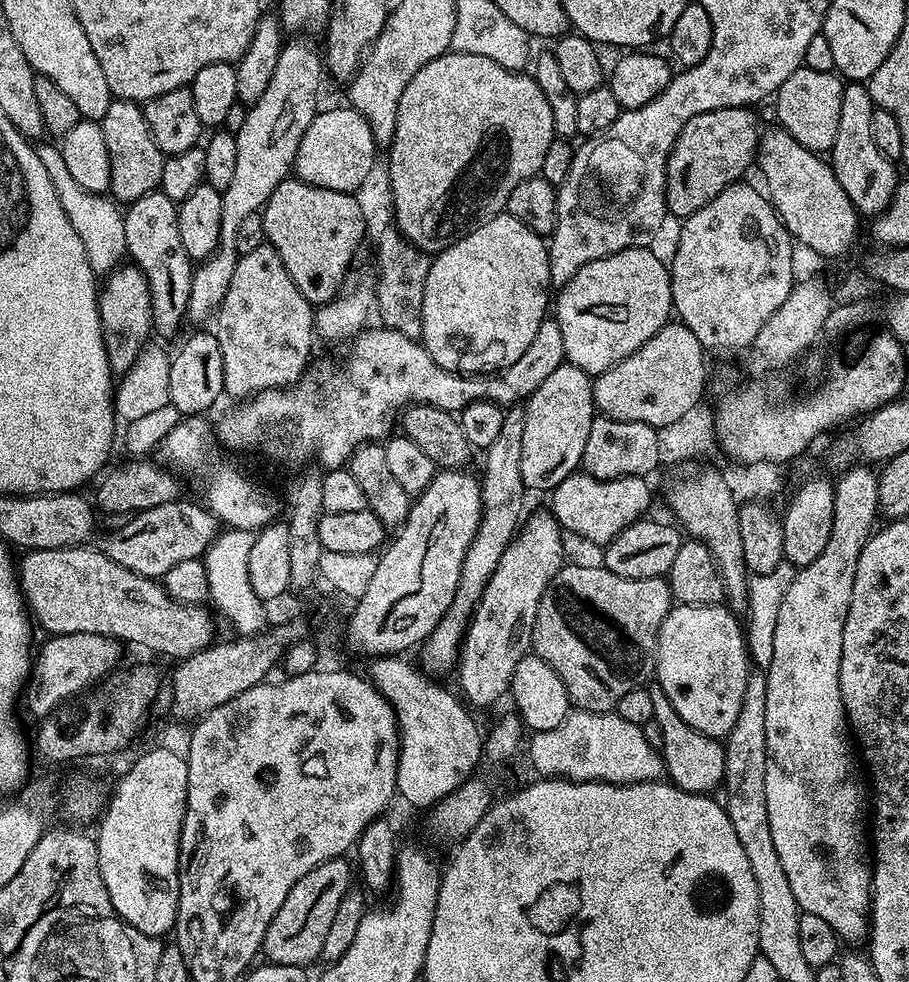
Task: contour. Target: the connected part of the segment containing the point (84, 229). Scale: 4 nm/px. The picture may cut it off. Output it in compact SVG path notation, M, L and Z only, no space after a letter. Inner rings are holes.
M55 143L43 144L36 148L36 153L42 166L46 166L46 174L50 174L50 182L54 182L54 194L58 194L58 202L62 202L62 210L66 210L66 218L70 218L70 226L74 226L74 234L78 234L82 242L82 250L86 250L86 262L90 262L93 272L97 274L113 272L128 254L124 212L117 201L107 195L82 190L82 186L74 182L59 147Z

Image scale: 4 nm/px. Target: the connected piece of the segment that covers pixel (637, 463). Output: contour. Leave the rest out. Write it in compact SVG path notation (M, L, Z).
M600 414L590 426L590 438L586 438L586 450L582 454L583 471L599 480L613 480L623 476L651 477L656 467L661 467L658 448L659 434L646 422L612 420Z

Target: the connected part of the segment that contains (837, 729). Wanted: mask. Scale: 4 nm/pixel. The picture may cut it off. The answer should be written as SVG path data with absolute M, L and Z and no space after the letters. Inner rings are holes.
M852 466L843 471L840 481L834 487L834 526L830 530L830 542L822 549L822 554L810 562L810 566L799 569L796 577L786 590L786 598L782 598L782 606L778 609L778 627L774 630L774 658L766 669L766 814L770 814L770 834L774 837L774 846L778 849L778 858L782 858L782 870L786 870L786 878L790 878L790 890L794 890L794 898L798 898L801 913L818 914L829 926L834 926L836 935L841 941L856 946L856 943L867 941L870 931L870 909L872 907L872 864L870 852L866 847L866 817L870 812L870 792L860 785L862 768L854 751L854 740L850 735L848 713L844 710L842 690L840 689L840 663L842 662L842 630L846 626L846 614L850 610L850 598L854 590L854 574L858 566L858 558L866 546L868 537L877 527L876 516L880 512L880 477L868 466Z

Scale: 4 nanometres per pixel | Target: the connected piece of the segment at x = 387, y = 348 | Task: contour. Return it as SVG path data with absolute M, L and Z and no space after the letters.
M545 318L538 326L534 342L526 346L518 362L495 374L448 372L434 362L423 343L383 326L365 328L351 341L351 348L348 365L333 374L325 396L320 396L319 382L309 378L286 388L258 392L237 403L240 405L215 425L219 443L228 452L261 452L280 464L304 464L316 456L321 469L343 468L359 444L391 437L402 410L410 404L429 404L458 414L470 402L489 400L507 410L527 401L553 370L566 363L562 330L554 318Z

